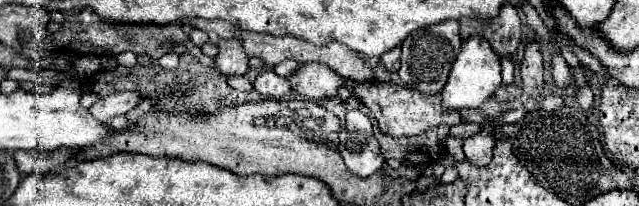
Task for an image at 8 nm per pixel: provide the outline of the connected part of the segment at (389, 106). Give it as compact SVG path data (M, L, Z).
M356 82L352 88L352 94L358 96L372 110L380 130L392 138L416 136L428 128L434 128L440 124L454 126L462 120L462 116L456 110L450 110L450 112L442 110L440 94L424 96L424 94L418 94L416 90L408 90L402 84L394 84L394 82Z

